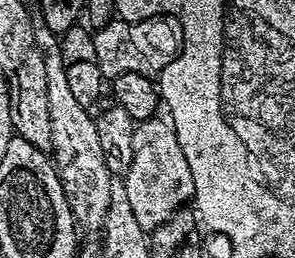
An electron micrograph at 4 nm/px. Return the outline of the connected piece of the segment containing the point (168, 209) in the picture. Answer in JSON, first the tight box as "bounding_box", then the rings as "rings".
{"bounding_box":[124,118,193,233],"rings":[[[165,118],[141,120],[134,129],[132,149],[132,165],[124,176],[128,202],[132,205],[136,221],[149,233],[164,225],[164,221],[168,221],[193,200],[192,169],[188,169],[188,157],[184,157],[184,149],[180,149],[174,124]]]}

